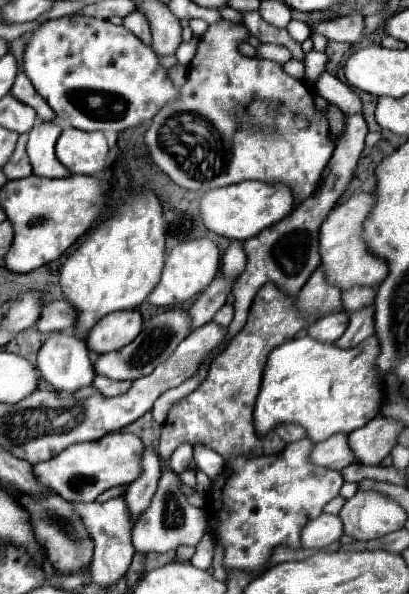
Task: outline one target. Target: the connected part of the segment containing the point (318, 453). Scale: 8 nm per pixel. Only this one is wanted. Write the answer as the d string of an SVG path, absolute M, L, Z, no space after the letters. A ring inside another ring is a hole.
M335 434L333 438L327 438L325 442L319 442L311 450L311 462L315 466L331 468L331 470L341 470L349 464L353 464L351 458L351 448L347 444L345 434Z

